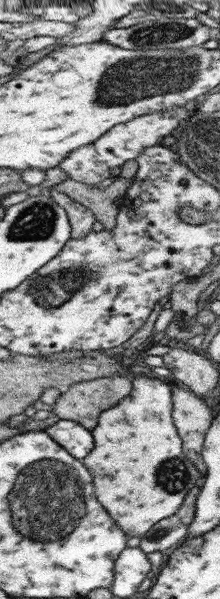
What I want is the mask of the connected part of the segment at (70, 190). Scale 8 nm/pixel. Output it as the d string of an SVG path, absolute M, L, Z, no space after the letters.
M120 168L111 170L111 175L115 178L114 182L104 189L99 188L97 184L83 184L70 177L47 189L65 194L75 202L87 206L95 213L97 220L103 224L103 230L110 231L116 228L120 211L120 207L115 206L115 199L125 198L133 181L124 179L119 174L121 174Z

